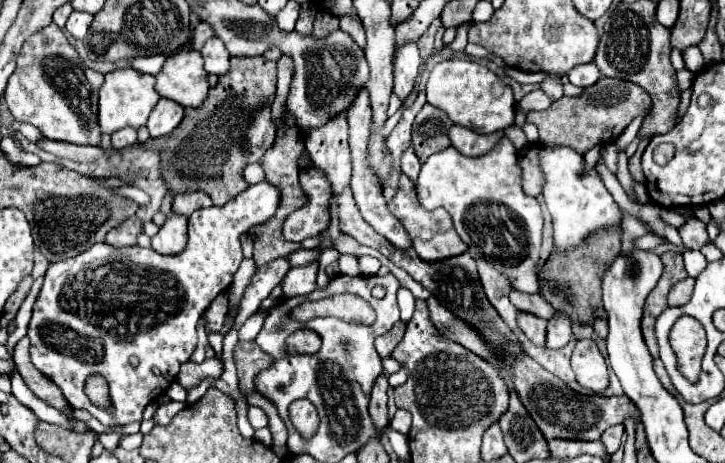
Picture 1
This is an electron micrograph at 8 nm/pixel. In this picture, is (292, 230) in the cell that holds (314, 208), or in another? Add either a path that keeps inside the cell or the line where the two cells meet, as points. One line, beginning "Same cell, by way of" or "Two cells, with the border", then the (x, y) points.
Same cell, by way of (301, 215)

